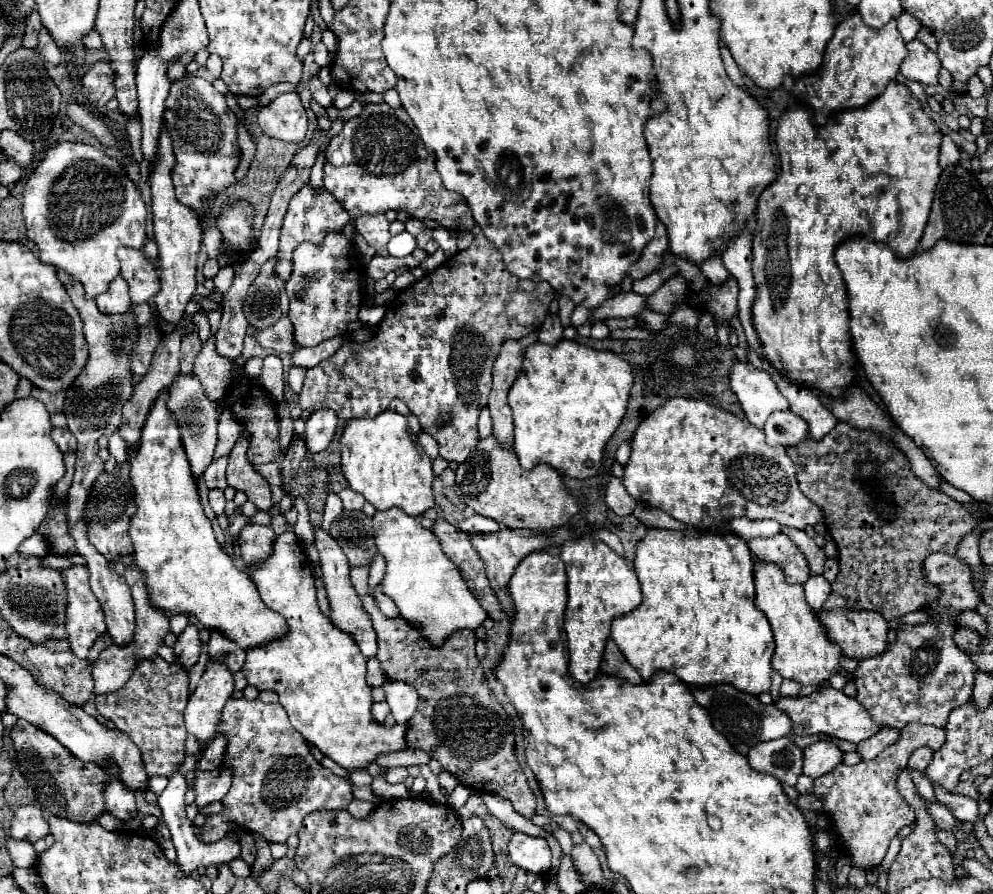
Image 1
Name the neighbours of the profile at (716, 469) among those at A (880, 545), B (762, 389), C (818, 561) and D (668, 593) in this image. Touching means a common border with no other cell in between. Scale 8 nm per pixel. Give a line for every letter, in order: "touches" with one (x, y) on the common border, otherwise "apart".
A: touches (799, 487)
B: touches (753, 424)
C: touches (793, 527)
D: touches (698, 528)

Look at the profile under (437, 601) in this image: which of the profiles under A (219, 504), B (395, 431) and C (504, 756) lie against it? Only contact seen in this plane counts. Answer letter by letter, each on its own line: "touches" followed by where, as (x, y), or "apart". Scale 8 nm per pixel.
A: apart
B: touches (401, 510)
C: touches (446, 638)

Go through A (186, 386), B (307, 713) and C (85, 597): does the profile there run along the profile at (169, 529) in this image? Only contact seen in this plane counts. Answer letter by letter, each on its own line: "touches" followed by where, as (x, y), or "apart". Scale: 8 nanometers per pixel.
A: touches (180, 435)
B: touches (268, 607)
C: apart

